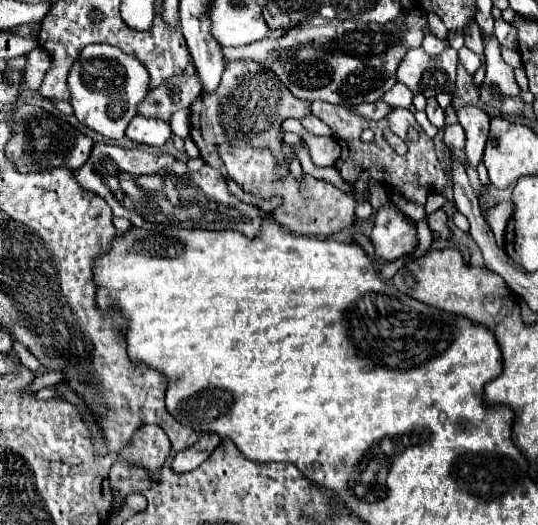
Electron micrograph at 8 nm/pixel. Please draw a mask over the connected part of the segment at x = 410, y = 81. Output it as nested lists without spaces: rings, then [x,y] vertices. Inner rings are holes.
[[[421,47],[407,49],[397,67],[397,83],[407,85],[413,95],[423,93],[427,99],[431,99],[443,91],[455,91],[455,71],[457,51],[453,47],[447,47],[437,57],[425,55]]]

